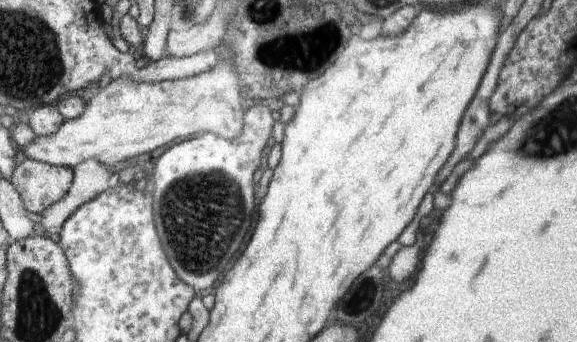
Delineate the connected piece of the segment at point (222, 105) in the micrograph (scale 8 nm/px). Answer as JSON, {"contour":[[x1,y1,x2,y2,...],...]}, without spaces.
{"contour":[[223,46,217,54,217,65,194,77,156,83,136,81,129,75,112,79,86,102,80,117,64,119,52,135,36,135,19,151,20,157,72,168,89,159,113,166,121,160,170,146,178,138,190,139,200,133,212,132,222,139,236,139,243,130,241,81,234,68,235,56]]}

